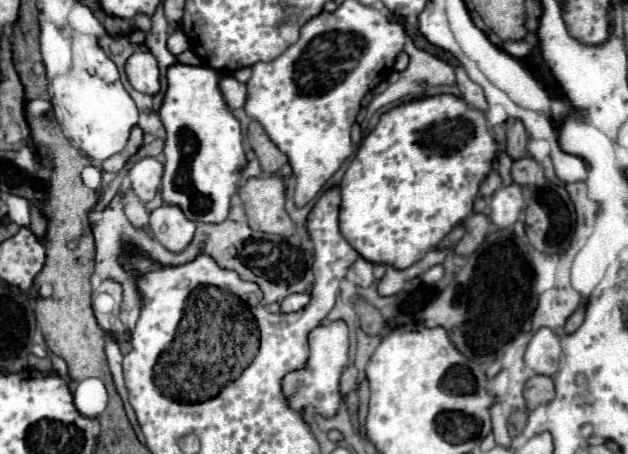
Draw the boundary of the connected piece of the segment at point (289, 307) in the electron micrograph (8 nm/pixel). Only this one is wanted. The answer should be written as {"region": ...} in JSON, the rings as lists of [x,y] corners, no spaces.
{"region":[[[300,293],[300,295],[290,295],[280,303],[280,313],[294,313],[300,311],[306,303],[310,301],[308,293]]]}

